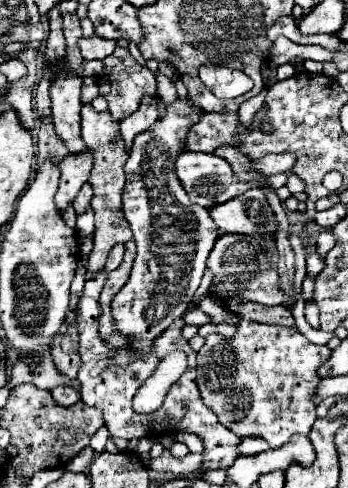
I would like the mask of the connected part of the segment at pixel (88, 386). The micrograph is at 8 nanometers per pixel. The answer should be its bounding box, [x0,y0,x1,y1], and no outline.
[76,272,240,470]

